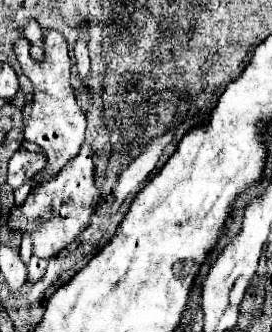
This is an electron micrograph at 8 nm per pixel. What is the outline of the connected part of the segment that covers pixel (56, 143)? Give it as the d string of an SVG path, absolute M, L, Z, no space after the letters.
M47 29L43 33L43 61L35 61L29 55L31 43L21 37L21 71L29 77L33 85L33 107L31 117L25 123L25 137L27 141L37 143L43 147L43 153L47 157L47 167L35 175L33 183L37 181L49 181L49 177L57 177L57 173L65 167L69 159L77 155L77 149L85 141L85 115L81 113L81 107L73 95L71 87L71 55L69 55L69 43L63 37L63 33L55 29Z

